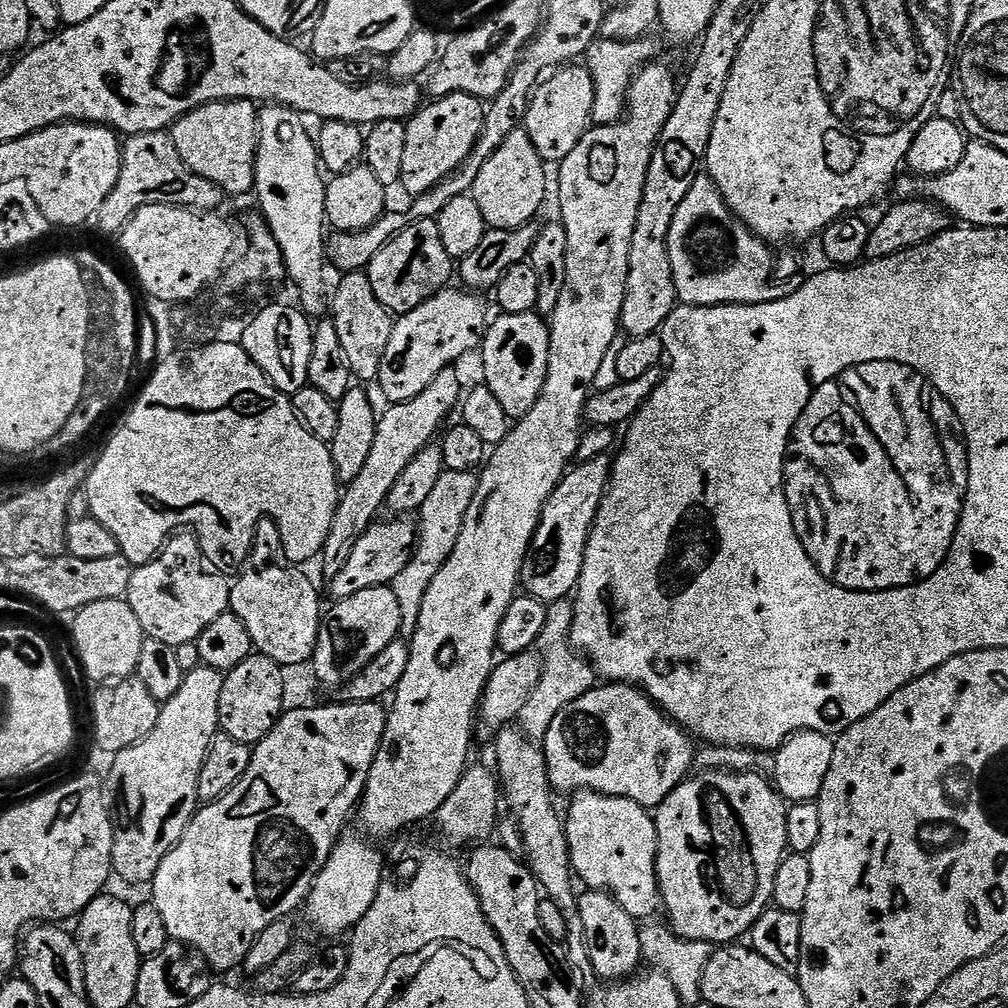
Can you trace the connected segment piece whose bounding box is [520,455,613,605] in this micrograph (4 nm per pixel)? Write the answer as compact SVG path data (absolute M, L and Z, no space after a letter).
M606 455L590 458L590 462L585 464L577 463L556 484L554 494L550 494L542 510L536 533L520 571L520 583L527 595L549 605L558 599L569 599L575 593L582 574L588 539L598 510L608 492L612 461L613 457Z

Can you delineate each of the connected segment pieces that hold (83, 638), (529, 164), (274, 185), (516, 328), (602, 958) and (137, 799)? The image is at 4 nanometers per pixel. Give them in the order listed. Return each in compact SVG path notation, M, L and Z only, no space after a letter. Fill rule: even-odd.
M127 599L94 602L75 613L73 620L76 621L72 624L72 640L76 643L76 652L80 655L80 664L84 667L84 672L90 679L100 680L96 682L115 682L127 680L135 673L138 658L142 658L142 646L146 637L138 618L134 618L134 610L130 610Z
M519 130L506 138L506 142L498 147L486 166L482 166L470 193L478 202L478 210L482 210L482 218L486 218L489 229L520 228L537 219L535 216L539 214L540 207L544 204L544 195L548 192L548 176L544 173L544 168L546 169L546 161L540 157L538 150L534 150L534 142L530 142L527 132Z
M264 106L259 109L258 139L256 141L256 186L254 189L254 197L256 196L257 202L260 203L260 208L258 208L259 215L263 216L264 220L268 223L268 228L274 234L274 242L278 242L278 246L282 250L286 280L289 285L292 283L293 286L296 287L296 292L300 295L300 301L298 301L300 311L309 318L320 318L323 317L330 308L330 288L324 285L324 264L326 268L326 231L324 232L324 228L326 229L326 217L324 214L326 210L326 176L322 171L320 154L313 133L308 133L308 128L304 123L306 123L305 117L301 115L301 113L295 112L292 108Z
M536 312L526 314L500 314L489 323L482 341L484 352L483 383L494 390L502 410L509 418L519 418L528 413L538 402L542 388L548 377L550 362L549 321Z
M588 890L579 897L580 913L582 914L582 926L586 926L588 935L588 949L590 950L590 962L594 966L597 977L602 981L623 982L637 971L636 967L642 964L642 948L639 946L639 927L637 921L633 920L626 910L617 902L616 897L599 890Z
M203 666L196 668L193 672L185 672L182 686L178 686L178 694L174 694L174 698L163 701L160 713L158 714L158 722L154 722L154 730L150 730L150 734L146 734L146 738L142 738L134 746L117 752L111 757L112 769L108 772L108 780L106 776L106 799L112 814L112 871L117 877L120 875L128 884L147 885L151 882L158 870L158 866L162 862L162 858L166 858L166 854L170 854L172 847L180 841L185 828L187 828L198 811L198 801L200 800L200 795L198 794L198 774L202 773L202 762L206 758L208 748L212 744L212 739L217 736L220 727L218 698L222 698L224 677L225 673Z

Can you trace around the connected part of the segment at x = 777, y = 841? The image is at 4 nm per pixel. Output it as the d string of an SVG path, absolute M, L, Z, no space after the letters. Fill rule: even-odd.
M712 771L682 781L655 809L656 881L660 883L667 923L683 940L728 946L740 935L751 933L763 912L772 904L774 878L789 851L786 818L789 805L783 796L760 777L759 771Z

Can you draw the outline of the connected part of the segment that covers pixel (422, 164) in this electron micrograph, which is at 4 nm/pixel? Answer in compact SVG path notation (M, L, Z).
M455 92L425 103L407 121L406 150L402 157L400 184L415 198L443 182L463 164L483 132L485 105L477 96Z

